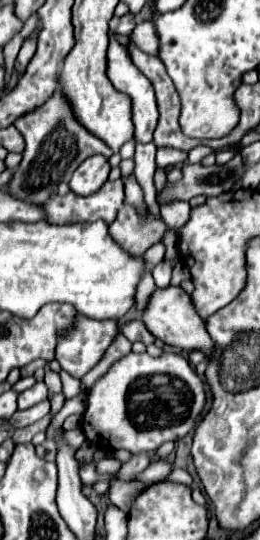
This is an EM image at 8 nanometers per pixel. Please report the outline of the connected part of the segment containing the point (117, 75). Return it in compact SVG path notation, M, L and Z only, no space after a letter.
M110 39L108 47L108 77L118 91L132 97L132 119L136 127L134 139L138 143L152 143L152 133L158 123L154 87L138 67L134 67L128 51L116 39Z

